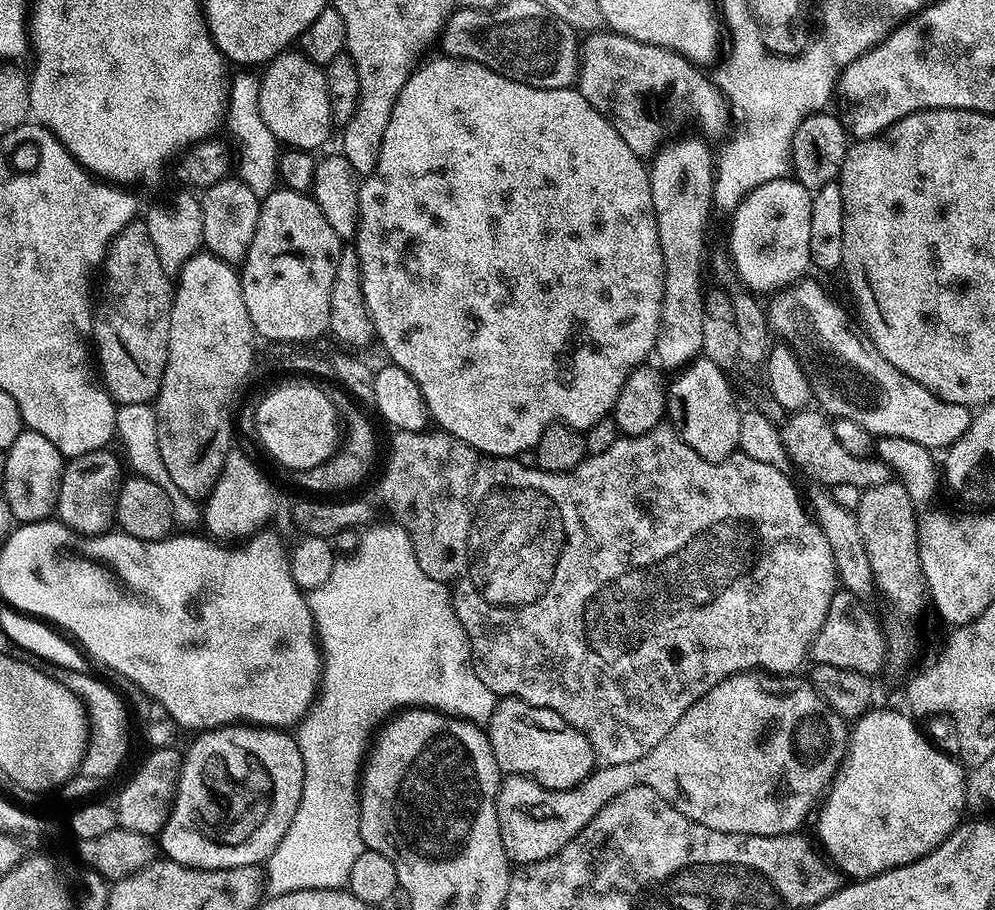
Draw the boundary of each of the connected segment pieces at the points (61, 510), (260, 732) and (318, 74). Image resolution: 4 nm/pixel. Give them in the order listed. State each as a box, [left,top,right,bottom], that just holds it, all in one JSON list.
[[55,447,122,536],[158,722,304,870],[258,50,334,150]]

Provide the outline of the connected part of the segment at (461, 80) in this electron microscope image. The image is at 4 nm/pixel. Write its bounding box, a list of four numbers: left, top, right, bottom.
[310,58,664,456]

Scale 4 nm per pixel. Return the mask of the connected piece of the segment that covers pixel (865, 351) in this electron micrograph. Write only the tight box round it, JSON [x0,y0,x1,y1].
[766,278,973,450]

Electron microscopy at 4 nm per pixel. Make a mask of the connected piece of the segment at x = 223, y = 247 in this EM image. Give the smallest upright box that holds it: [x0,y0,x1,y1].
[200,176,261,266]

